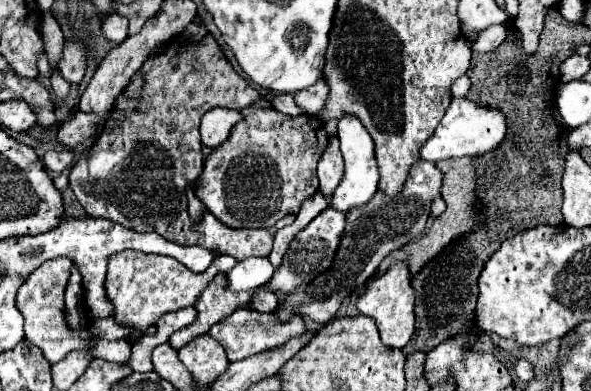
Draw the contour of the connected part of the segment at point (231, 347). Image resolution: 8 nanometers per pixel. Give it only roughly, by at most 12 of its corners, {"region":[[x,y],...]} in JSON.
{"region":[[237,309],[209,329],[230,362],[307,333],[303,319]]}

